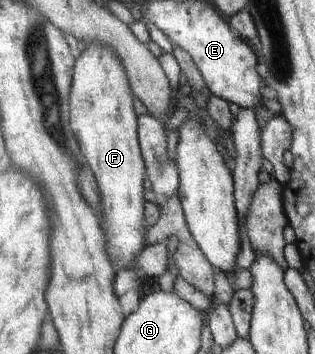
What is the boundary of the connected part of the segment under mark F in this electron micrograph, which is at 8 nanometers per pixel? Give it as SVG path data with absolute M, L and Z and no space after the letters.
M88 44L76 59L75 74L72 79L71 94L71 130L80 143L82 154L86 159L86 166L91 169L100 190L102 198L102 218L106 222L106 236L108 236L108 256L112 262L124 269L134 267L136 258L144 248L144 176L147 166L142 162L139 136L136 136L136 114L132 110L132 96L128 88L128 76L124 72L124 64L120 56L116 56L110 48L102 44Z

